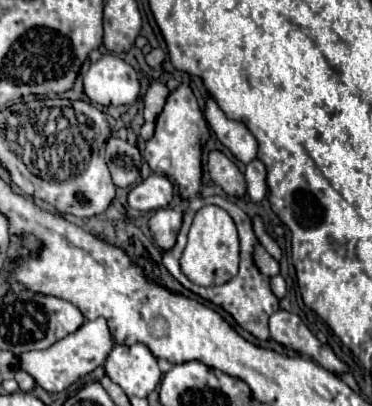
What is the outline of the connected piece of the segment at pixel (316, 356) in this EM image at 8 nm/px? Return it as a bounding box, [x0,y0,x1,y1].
[270,309,348,377]

